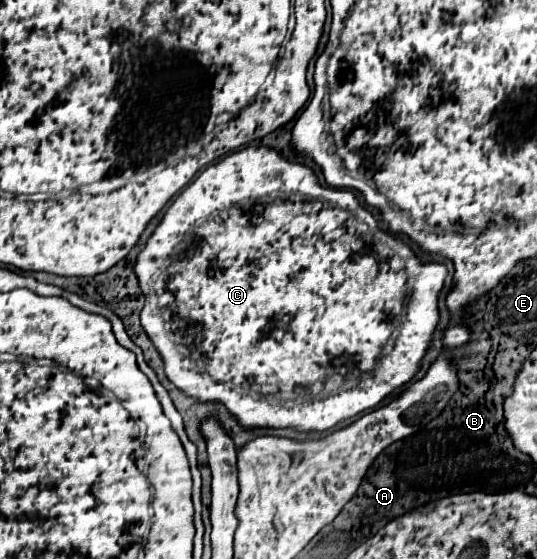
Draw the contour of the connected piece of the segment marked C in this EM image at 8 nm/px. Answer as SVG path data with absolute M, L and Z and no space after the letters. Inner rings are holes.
M267 147L241 149L237 153L223 157L219 163L207 167L191 185L187 185L177 195L177 199L173 201L173 205L165 213L163 223L155 229L155 233L149 237L145 249L139 253L137 263L135 263L135 273L139 277L139 285L141 285L143 293L147 297L145 307L141 311L141 325L147 331L147 335L151 337L151 341L155 343L157 351L161 353L169 381L175 387L179 387L181 391L185 391L189 397L199 399L199 402L225 403L229 413L235 415L243 427L247 427L247 429L295 427L299 431L331 429L347 417L353 417L361 411L377 407L389 393L393 393L395 389L401 389L405 383L409 383L417 365L419 365L419 359L423 359L423 355L431 343L431 333L439 321L437 297L439 297L439 291L443 289L443 281L447 275L445 265L419 263L419 259L413 255L413 251L403 241L393 243L393 249L391 249L389 245L385 245L383 239L385 239L385 231L375 221L375 217L365 207L361 207L361 203L355 199L355 195L351 191L321 187L309 167L295 163L295 161L287 161L273 149L267 149ZM335 358L340 360L339 365L336 362L335 371L325 381L327 375L331 373L331 361ZM227 383L233 383L235 387L227 385ZM245 385L249 387L249 391L257 391L257 393L245 393L243 391ZM297 385L312 385L308 396L302 398L299 395L293 399L295 397L293 389ZM277 391L283 393L283 401L279 399Z

